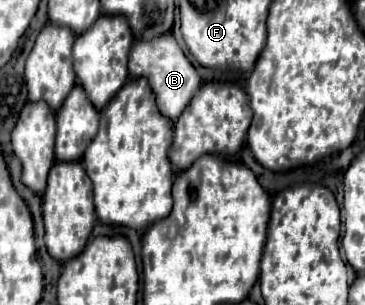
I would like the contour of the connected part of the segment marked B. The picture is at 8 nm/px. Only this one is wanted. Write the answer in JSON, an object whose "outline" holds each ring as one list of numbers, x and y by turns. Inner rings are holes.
{"outline":[[166,33,166,35,158,37,158,39,154,39,154,41,136,41,132,45,132,51,130,51,128,69,130,69,132,79,138,79,138,77,148,79,148,85,150,85,152,93,156,95,158,111,164,117,168,117,170,121,176,121,180,117,182,109,190,103,190,99,194,97,194,93,202,85,196,69,186,59,186,55,178,47,178,43,172,37,172,33]]}

